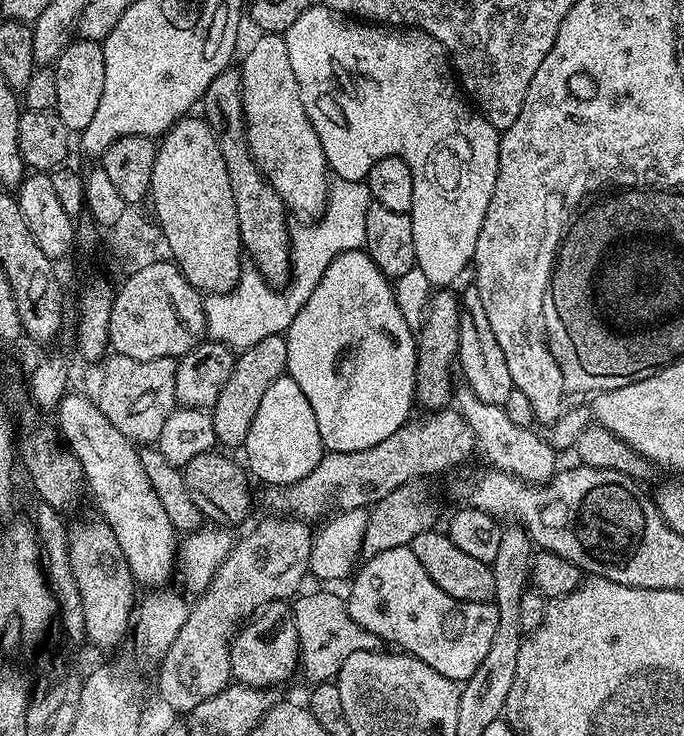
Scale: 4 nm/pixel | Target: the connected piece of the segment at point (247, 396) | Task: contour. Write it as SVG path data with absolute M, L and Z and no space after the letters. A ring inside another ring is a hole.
M283 335L262 338L262 342L254 342L254 346L243 349L237 355L234 370L210 409L217 445L225 444L228 448L239 449L246 442L246 434L250 430L250 422L254 422L254 414L262 402L262 394L270 390L270 382L285 375L287 367Z

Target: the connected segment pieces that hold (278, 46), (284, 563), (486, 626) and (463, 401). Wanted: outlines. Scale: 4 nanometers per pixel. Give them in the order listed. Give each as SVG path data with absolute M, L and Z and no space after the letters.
M260 34L248 48L244 61L238 64L242 78L242 110L246 122L248 145L256 165L267 176L270 186L278 190L285 209L297 221L315 222L324 214L328 204L330 187L330 169L326 162L326 154L322 150L322 142L318 142L318 134L302 106L302 98L298 90L298 82L294 78L294 70L290 70L290 54L286 50L286 42L280 34Z
M272 518L276 520L264 520L253 532L248 532L244 537L233 543L230 554L218 566L218 570L212 575L210 586L204 592L195 597L194 603L189 607L186 622L182 622L182 630L178 630L178 638L166 650L164 659L158 665L160 677L156 684L160 687L160 696L168 708L176 712L195 713L196 707L206 698L221 692L228 687L232 680L230 670L230 650L232 640L240 631L242 625L251 620L261 610L275 605L277 602L287 601L295 597L301 591L300 583L304 575L309 575L310 550L312 549L313 529L305 521L297 518Z
M411 547L382 550L367 557L355 569L351 584L352 589L346 592L350 618L354 618L359 628L374 634L385 645L395 646L409 656L418 657L422 662L426 662L426 666L438 670L438 674L457 682L467 682L474 670L482 666L482 658L486 658L486 650L490 650L490 642L494 642L494 634L500 625L495 603L462 602L458 598L450 598L450 594L434 586L430 574L426 574L423 569L422 562L414 558Z
M460 386L454 392L454 408L470 426L479 451L484 451L484 456L492 463L489 465L493 469L506 472L510 476L517 476L518 479L525 480L527 484L544 484L557 475L556 449L545 437L543 440L536 430L510 422L509 415L501 405L482 402L482 398L474 394L474 390Z

